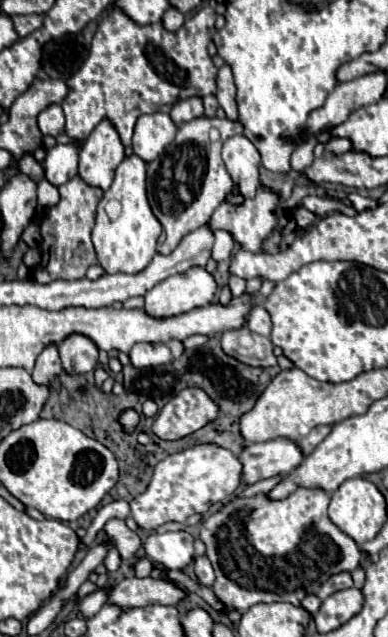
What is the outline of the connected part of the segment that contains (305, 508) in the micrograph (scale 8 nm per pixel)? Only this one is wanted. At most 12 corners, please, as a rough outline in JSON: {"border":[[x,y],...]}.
{"border":[[323,489],[231,497],[201,525],[241,613],[361,563]]}

